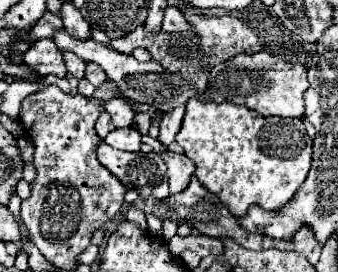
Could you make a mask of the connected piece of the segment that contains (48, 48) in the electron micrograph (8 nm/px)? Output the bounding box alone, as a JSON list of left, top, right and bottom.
[23,38,67,78]

